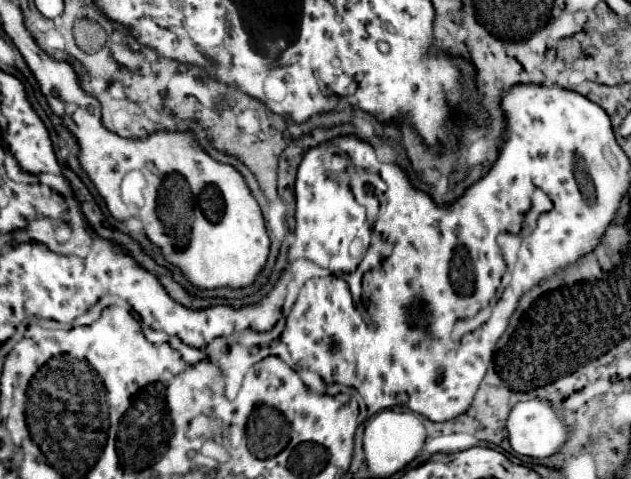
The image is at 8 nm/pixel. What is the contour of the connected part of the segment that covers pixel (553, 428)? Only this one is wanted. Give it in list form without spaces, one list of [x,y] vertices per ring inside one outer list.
[[[535,398],[535,400],[519,402],[513,406],[513,410],[509,412],[509,418],[507,418],[507,434],[509,434],[511,448],[519,456],[529,456],[529,458],[541,460],[541,458],[549,458],[549,456],[557,454],[565,446],[565,442],[569,438],[569,428],[559,418],[559,414],[555,412],[555,408],[549,400]]]

